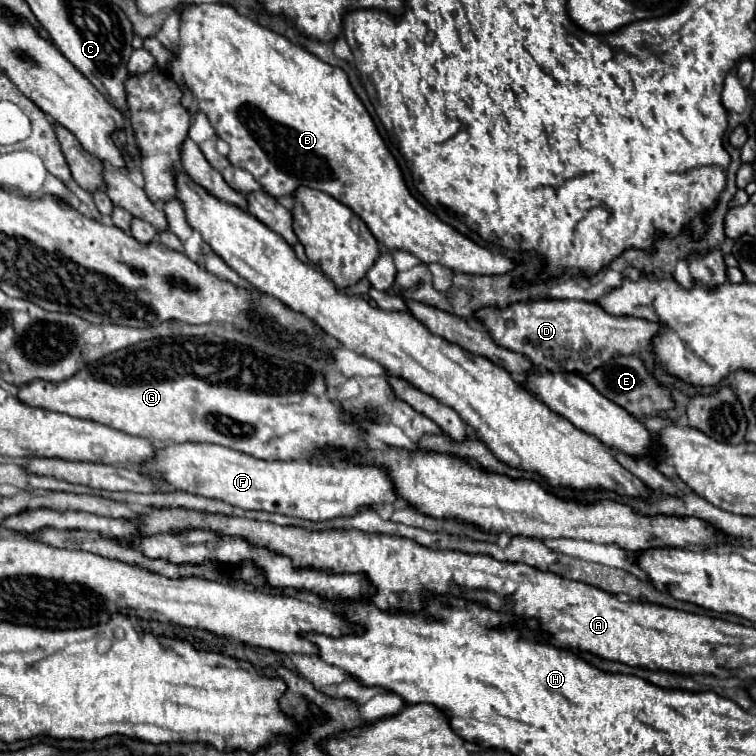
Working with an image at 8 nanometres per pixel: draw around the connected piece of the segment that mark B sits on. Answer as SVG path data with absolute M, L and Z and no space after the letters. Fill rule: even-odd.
M207 3L185 5L181 9L179 55L171 61L169 77L177 83L187 83L199 101L199 111L211 119L217 135L229 143L231 153L227 159L231 165L249 171L269 195L291 195L297 185L329 193L333 199L353 209L381 245L393 251L407 251L425 265L439 263L467 275L503 275L515 269L515 261L467 239L411 195L399 163L387 149L341 67L333 67L303 47L293 45L283 35L253 23L231 5Z

